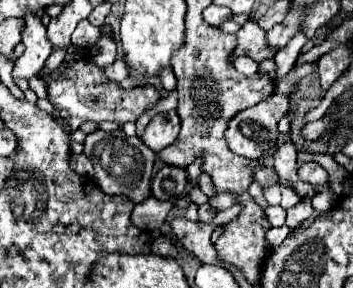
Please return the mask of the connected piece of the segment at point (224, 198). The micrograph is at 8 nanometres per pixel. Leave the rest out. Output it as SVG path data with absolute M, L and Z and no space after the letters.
M223 191L223 193L219 193L217 197L209 199L209 203L211 203L215 209L219 209L219 211L235 205L235 201L237 201L237 195L235 195L233 191Z

